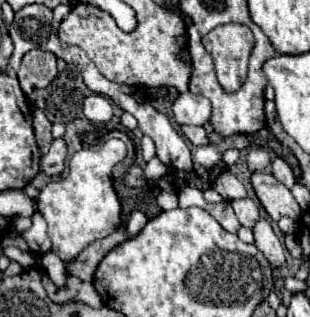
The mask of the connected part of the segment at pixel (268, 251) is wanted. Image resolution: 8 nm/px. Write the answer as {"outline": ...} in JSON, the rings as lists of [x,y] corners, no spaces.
{"outline":[[[258,219],[256,225],[254,225],[254,239],[256,239],[256,247],[264,253],[264,257],[274,267],[284,267],[286,265],[286,249],[284,249],[284,243],[272,231],[270,223],[266,223],[264,219]]]}

